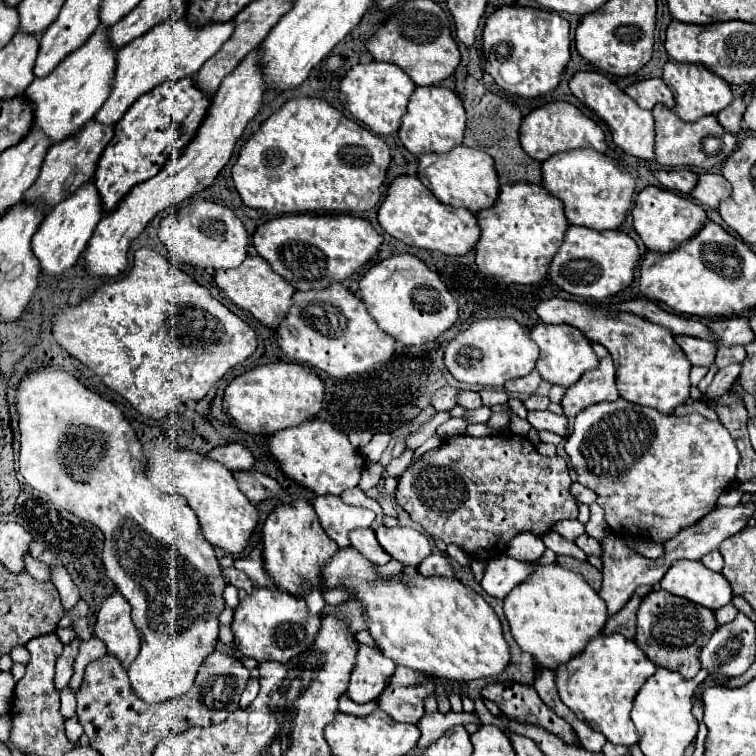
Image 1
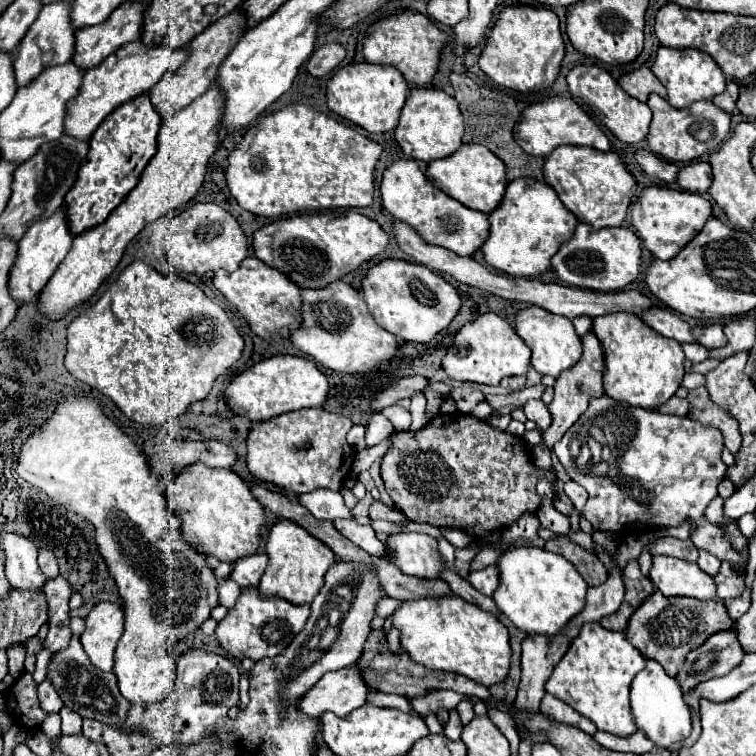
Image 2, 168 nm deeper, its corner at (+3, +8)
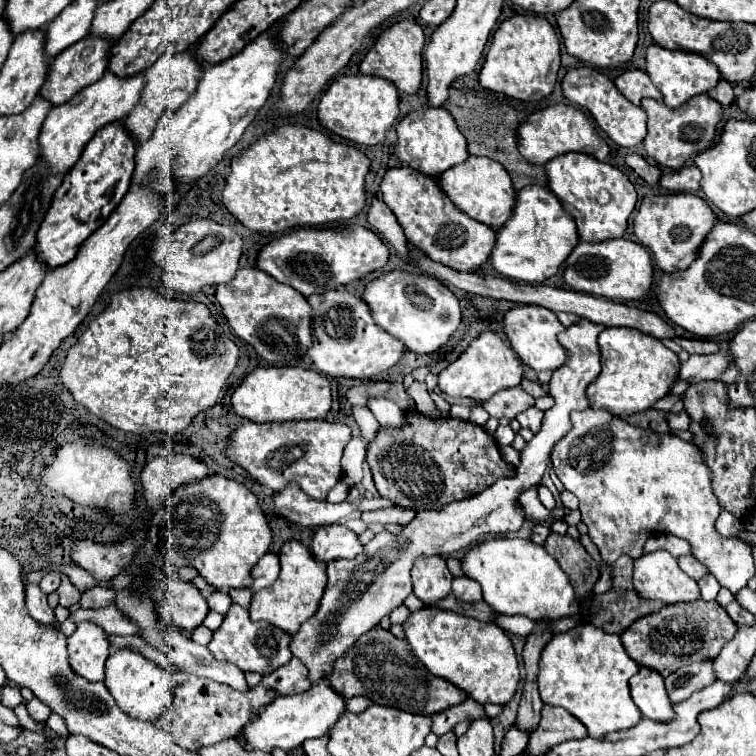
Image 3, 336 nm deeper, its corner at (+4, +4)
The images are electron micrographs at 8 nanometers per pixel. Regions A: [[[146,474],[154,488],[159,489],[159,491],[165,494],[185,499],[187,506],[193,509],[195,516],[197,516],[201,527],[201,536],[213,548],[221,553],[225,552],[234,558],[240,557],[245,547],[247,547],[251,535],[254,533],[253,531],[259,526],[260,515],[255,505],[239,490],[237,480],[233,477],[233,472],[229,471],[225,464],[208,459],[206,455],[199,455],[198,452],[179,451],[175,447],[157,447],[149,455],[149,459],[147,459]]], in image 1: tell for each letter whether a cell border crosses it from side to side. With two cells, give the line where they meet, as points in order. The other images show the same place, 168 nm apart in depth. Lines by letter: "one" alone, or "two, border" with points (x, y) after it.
A: one

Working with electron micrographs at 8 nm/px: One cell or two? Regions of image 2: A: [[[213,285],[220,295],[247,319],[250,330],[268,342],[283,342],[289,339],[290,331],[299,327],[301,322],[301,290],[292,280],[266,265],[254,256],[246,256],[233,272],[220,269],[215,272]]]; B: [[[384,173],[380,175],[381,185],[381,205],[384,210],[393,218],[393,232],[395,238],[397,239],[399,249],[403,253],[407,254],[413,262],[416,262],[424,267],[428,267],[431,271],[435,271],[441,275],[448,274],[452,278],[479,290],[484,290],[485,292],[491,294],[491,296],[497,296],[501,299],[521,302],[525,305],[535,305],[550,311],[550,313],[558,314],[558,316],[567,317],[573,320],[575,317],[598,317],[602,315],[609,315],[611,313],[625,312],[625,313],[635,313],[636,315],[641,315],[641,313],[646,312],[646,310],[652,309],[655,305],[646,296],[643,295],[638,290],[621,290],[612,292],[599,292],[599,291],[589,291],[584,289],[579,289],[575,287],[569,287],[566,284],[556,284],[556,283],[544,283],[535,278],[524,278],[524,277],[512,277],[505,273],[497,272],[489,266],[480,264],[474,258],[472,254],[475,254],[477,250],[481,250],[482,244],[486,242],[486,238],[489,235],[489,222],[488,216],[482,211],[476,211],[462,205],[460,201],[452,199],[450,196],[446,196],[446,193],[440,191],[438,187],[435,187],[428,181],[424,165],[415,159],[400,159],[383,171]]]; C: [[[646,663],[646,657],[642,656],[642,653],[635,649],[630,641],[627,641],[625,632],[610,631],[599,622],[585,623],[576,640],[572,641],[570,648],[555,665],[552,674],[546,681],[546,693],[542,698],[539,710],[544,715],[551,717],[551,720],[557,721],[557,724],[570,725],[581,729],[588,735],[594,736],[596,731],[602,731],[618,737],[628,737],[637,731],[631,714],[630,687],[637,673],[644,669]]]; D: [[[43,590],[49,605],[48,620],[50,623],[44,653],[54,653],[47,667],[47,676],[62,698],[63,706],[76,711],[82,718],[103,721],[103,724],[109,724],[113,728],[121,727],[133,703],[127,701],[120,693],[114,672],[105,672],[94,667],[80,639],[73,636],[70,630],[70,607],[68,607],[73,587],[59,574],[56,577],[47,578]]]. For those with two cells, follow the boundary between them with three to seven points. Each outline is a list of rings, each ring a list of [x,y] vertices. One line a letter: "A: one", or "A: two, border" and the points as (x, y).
A: one
B: two, border (393, 220), (405, 222), (431, 244), (470, 256)
C: two, border (546, 692), (550, 692), (577, 712), (586, 716), (599, 730)
D: two, border (73, 636), (65, 648), (58, 650), (54, 654)

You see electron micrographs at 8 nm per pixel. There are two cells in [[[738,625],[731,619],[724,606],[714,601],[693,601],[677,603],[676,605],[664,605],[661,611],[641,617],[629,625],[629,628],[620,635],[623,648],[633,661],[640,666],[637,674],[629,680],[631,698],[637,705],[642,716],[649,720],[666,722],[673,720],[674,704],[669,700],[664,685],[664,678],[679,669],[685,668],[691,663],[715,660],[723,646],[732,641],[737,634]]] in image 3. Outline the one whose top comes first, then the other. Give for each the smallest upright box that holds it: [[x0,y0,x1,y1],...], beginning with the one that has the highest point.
[[620,601,738,677],[629,666,674,722]]

